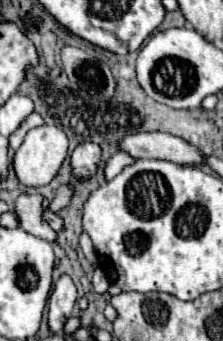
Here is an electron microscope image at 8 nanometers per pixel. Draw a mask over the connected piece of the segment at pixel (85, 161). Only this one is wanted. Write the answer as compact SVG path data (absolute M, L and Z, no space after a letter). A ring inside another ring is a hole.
M82 142L74 152L72 152L72 168L76 178L86 178L94 174L100 162L100 146L92 142Z

